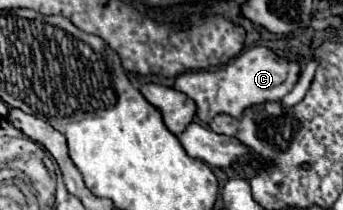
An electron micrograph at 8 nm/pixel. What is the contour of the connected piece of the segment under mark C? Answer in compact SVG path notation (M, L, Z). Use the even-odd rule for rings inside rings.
M251 47L237 55L227 67L215 71L187 71L175 79L175 89L185 93L197 105L197 117L201 121L211 121L219 113L227 113L235 119L251 105L261 105L269 101L279 101L287 95L301 75L301 65L295 59L279 57L267 47Z

